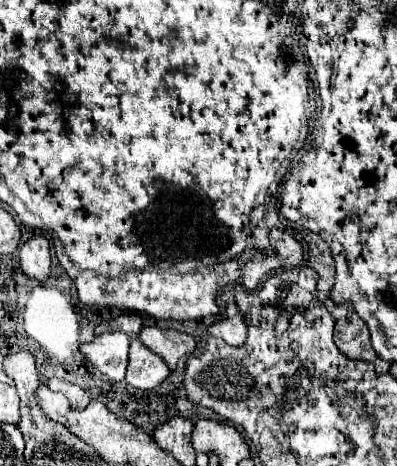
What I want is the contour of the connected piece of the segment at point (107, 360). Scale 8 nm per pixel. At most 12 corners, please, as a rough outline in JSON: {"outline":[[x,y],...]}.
{"outline":[[103,333],[81,353],[113,381],[123,381],[129,337]]}

